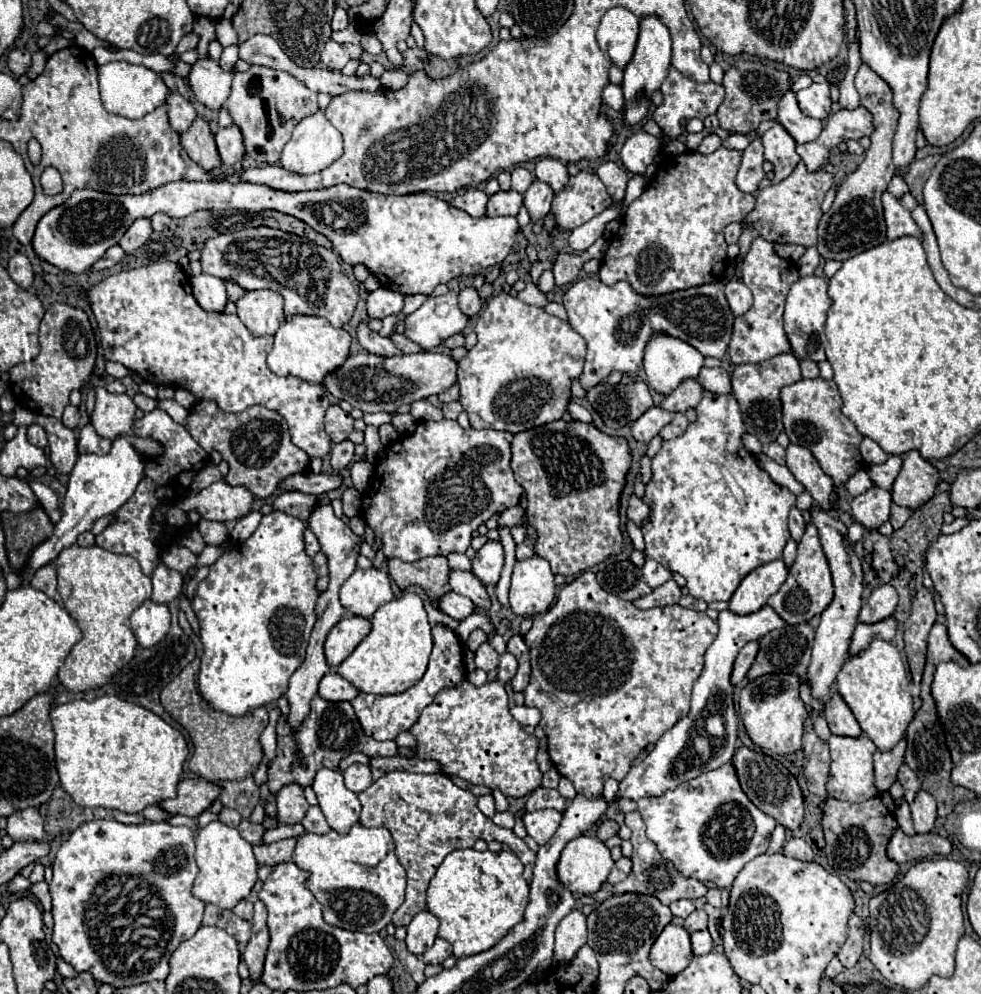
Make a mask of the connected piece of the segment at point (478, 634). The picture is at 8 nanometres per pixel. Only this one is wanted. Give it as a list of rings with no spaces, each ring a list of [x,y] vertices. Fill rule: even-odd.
[[[476,629],[476,631],[472,631],[472,633],[470,633],[470,637],[468,637],[468,641],[466,641],[466,647],[468,647],[470,651],[476,651],[476,649],[478,649],[478,645],[480,645],[480,643],[484,643],[484,641],[488,641],[486,633],[484,633],[482,629]]]

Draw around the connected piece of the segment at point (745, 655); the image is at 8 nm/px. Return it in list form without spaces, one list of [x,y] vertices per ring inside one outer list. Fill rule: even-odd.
[[[750,641],[750,643],[746,643],[746,645],[740,649],[740,653],[738,653],[738,657],[736,657],[736,663],[734,663],[734,673],[732,673],[732,683],[734,683],[734,685],[740,683],[740,681],[746,677],[748,669],[750,669],[752,663],[754,663],[754,657],[756,657],[758,649],[760,649],[760,643],[758,643],[758,641]]]

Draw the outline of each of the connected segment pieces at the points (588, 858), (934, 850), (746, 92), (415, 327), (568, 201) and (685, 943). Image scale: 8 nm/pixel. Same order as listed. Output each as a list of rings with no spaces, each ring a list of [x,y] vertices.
[[[578,835],[562,849],[556,875],[570,893],[592,895],[608,879],[612,867],[610,849],[598,837]]]
[[[896,829],[888,843],[888,857],[896,863],[906,863],[914,859],[928,859],[934,855],[948,855],[952,851],[950,839],[936,833],[912,835],[908,837],[902,829]]]
[[[750,57],[738,59],[724,73],[722,87],[726,91],[726,97],[716,111],[720,127],[730,133],[752,133],[762,121],[766,119],[774,121],[778,115],[778,101],[786,91],[790,91],[790,85],[792,79],[788,71],[778,69],[774,65],[764,65],[760,59],[750,59]]]
[[[448,291],[442,297],[430,297],[422,307],[410,313],[404,323],[404,335],[410,341],[418,343],[422,349],[434,349],[450,335],[460,333],[468,323],[468,317],[458,307],[458,293]]]
[[[580,171],[554,197],[552,211],[558,229],[572,231],[612,205],[612,199],[596,173]]]
[[[670,923],[654,941],[650,951],[650,961],[654,967],[674,977],[688,967],[692,955],[694,953],[690,947],[690,935],[686,933],[686,929]]]

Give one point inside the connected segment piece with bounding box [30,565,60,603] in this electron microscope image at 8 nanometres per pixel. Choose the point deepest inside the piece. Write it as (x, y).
(44, 579)

